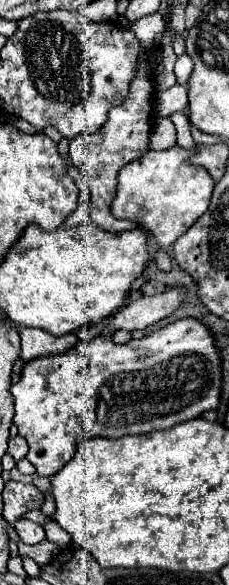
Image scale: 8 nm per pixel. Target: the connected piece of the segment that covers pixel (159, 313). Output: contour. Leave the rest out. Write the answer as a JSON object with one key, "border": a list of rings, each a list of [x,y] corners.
{"border":[[[177,287],[167,289],[161,295],[153,295],[153,297],[143,295],[137,301],[129,301],[109,319],[101,337],[111,337],[119,329],[127,329],[127,331],[147,329],[153,323],[171,315],[181,305],[181,301],[183,301],[183,289]]]}

